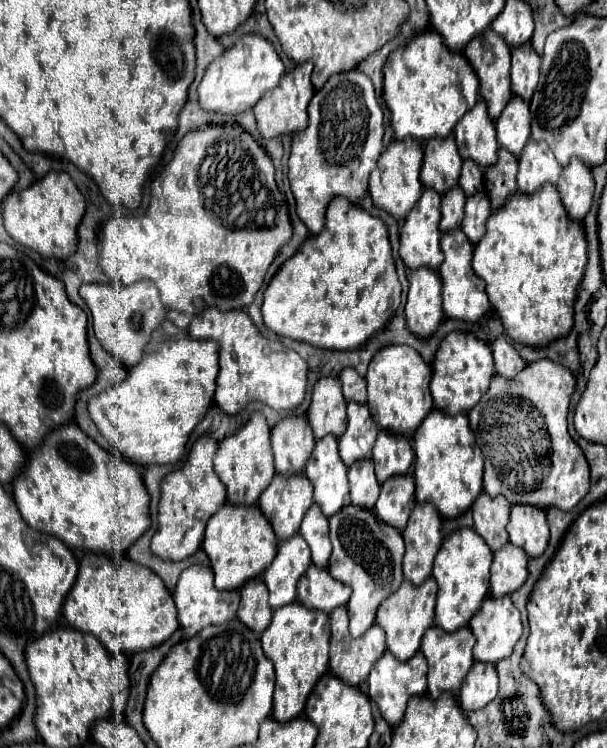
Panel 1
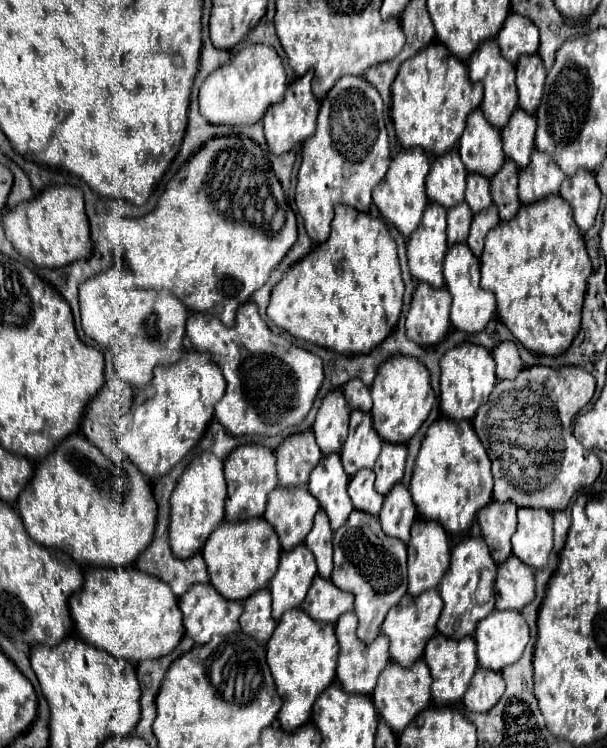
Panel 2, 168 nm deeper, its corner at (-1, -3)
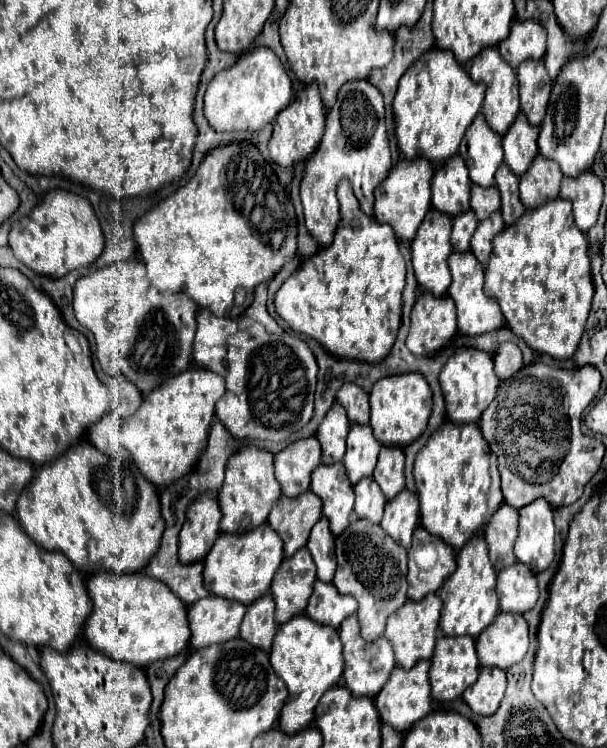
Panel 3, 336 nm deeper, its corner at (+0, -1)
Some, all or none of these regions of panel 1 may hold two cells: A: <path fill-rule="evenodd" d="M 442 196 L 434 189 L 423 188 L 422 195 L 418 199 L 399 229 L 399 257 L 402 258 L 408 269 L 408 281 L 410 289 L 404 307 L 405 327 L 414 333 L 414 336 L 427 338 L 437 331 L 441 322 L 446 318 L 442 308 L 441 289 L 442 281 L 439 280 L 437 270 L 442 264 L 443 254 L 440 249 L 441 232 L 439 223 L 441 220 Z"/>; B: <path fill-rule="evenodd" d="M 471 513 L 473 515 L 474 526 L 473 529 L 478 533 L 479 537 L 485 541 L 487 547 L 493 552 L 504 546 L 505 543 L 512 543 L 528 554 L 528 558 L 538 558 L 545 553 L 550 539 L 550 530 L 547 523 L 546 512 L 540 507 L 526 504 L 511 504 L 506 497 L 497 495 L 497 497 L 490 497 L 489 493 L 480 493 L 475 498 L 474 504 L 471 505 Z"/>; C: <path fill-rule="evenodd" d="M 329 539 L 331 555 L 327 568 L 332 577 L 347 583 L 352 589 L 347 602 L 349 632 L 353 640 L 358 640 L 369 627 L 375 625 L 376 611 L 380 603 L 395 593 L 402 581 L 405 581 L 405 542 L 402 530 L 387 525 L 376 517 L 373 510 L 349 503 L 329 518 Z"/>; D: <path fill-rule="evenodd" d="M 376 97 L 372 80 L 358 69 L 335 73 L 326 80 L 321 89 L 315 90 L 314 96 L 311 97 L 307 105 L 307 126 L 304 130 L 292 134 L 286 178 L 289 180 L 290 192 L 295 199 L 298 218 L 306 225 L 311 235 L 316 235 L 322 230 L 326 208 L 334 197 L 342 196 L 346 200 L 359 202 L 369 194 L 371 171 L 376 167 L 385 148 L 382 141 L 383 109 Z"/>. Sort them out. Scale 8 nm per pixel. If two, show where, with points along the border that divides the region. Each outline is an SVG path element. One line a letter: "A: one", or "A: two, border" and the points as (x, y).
A: two, border (408, 271), (423, 265), (436, 271)
B: two, border (511, 504), (505, 524), (509, 542)
C: one
D: one

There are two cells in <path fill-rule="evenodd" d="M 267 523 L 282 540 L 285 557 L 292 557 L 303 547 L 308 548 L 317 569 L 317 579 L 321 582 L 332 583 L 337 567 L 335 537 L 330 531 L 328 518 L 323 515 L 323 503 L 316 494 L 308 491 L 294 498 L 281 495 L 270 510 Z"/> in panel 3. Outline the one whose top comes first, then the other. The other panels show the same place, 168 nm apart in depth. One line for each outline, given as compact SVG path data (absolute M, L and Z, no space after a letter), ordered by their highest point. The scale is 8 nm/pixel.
M311 491L290 498L281 495L267 516L271 530L283 543L285 557L305 547L312 527L323 515L323 503Z
M322 515L312 527L305 547L310 551L316 566L317 579L332 583L337 567L335 537L330 531L330 523L326 516Z

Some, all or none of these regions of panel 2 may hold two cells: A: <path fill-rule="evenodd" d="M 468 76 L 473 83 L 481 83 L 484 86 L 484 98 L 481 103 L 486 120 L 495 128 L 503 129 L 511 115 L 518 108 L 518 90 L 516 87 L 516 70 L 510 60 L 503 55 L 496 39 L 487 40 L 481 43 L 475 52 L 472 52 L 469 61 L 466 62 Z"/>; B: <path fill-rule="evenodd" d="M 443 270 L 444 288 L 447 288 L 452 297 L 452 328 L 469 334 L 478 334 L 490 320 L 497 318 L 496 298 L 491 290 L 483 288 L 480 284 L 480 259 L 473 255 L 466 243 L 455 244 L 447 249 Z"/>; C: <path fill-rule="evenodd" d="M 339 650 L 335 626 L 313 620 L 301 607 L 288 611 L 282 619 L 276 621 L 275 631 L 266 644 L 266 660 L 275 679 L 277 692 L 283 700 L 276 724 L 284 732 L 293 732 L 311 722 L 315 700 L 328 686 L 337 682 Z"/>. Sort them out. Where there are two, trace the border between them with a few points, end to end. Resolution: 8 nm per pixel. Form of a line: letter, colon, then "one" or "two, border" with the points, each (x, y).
A: one
B: one
C: one

